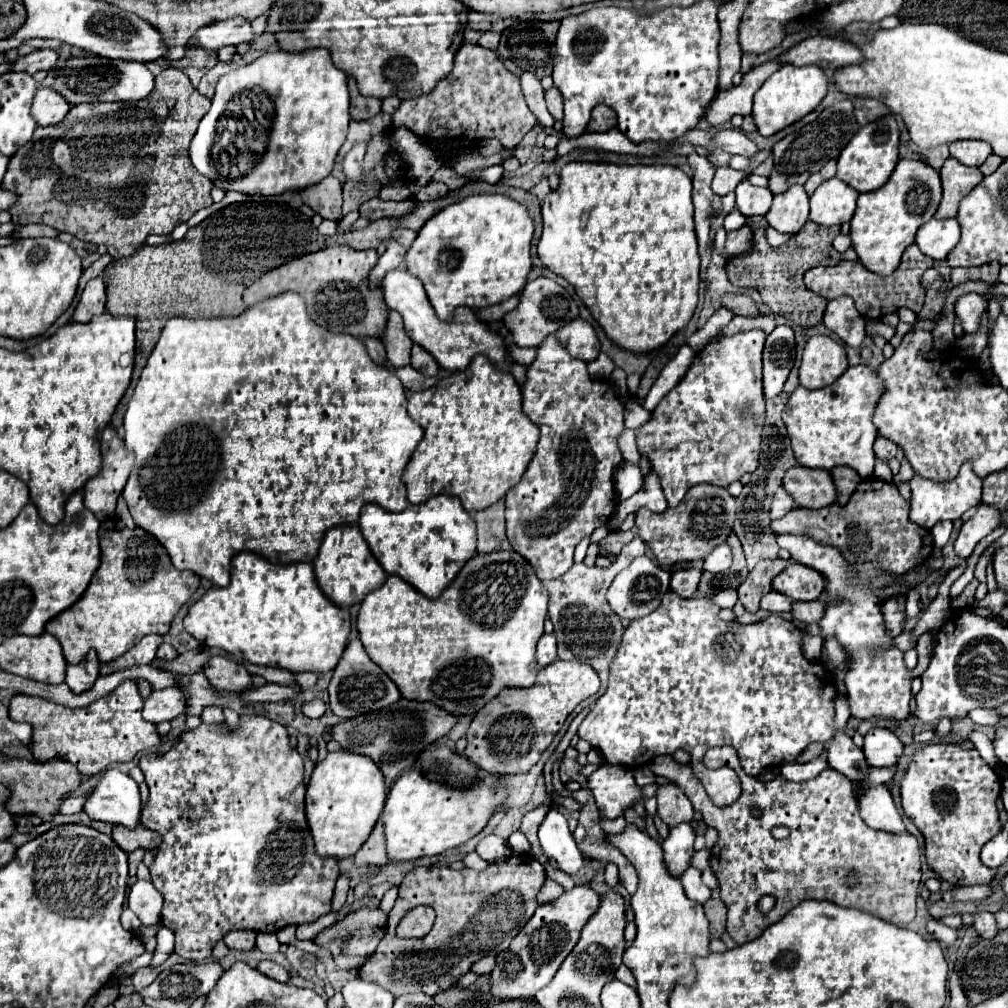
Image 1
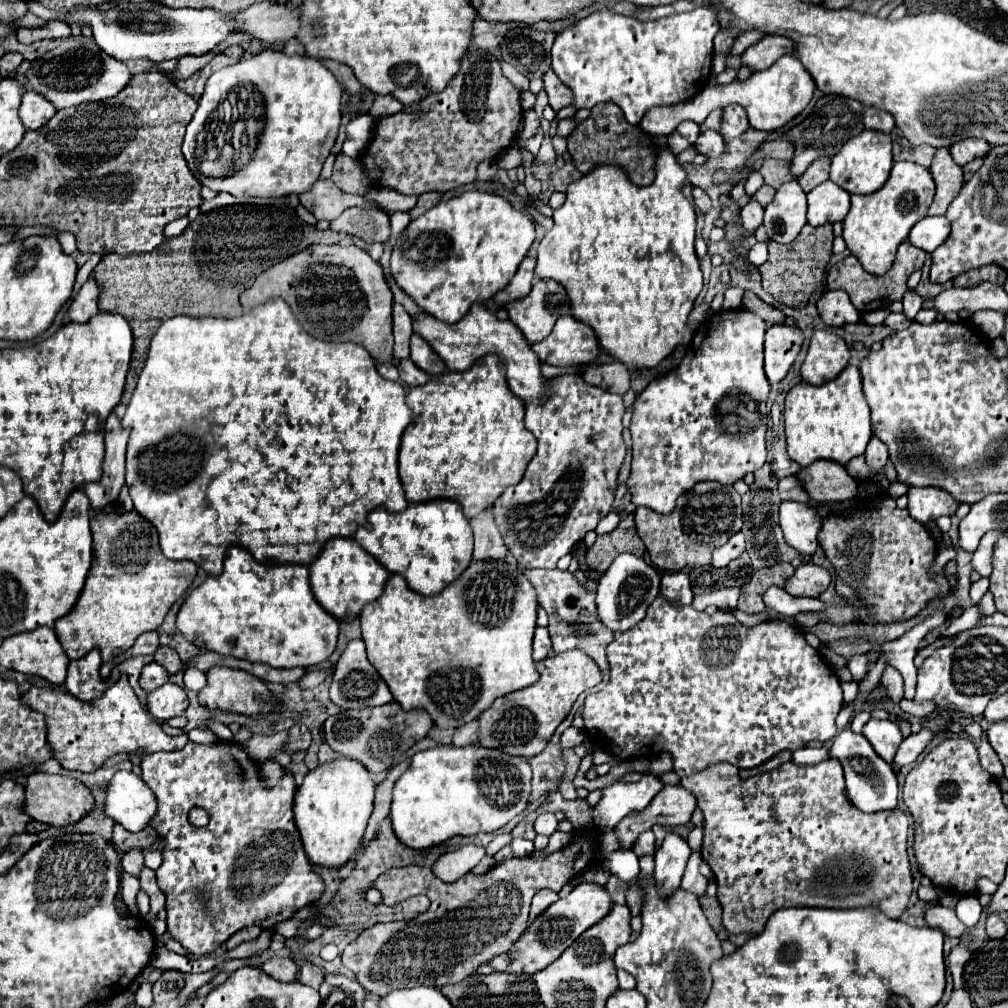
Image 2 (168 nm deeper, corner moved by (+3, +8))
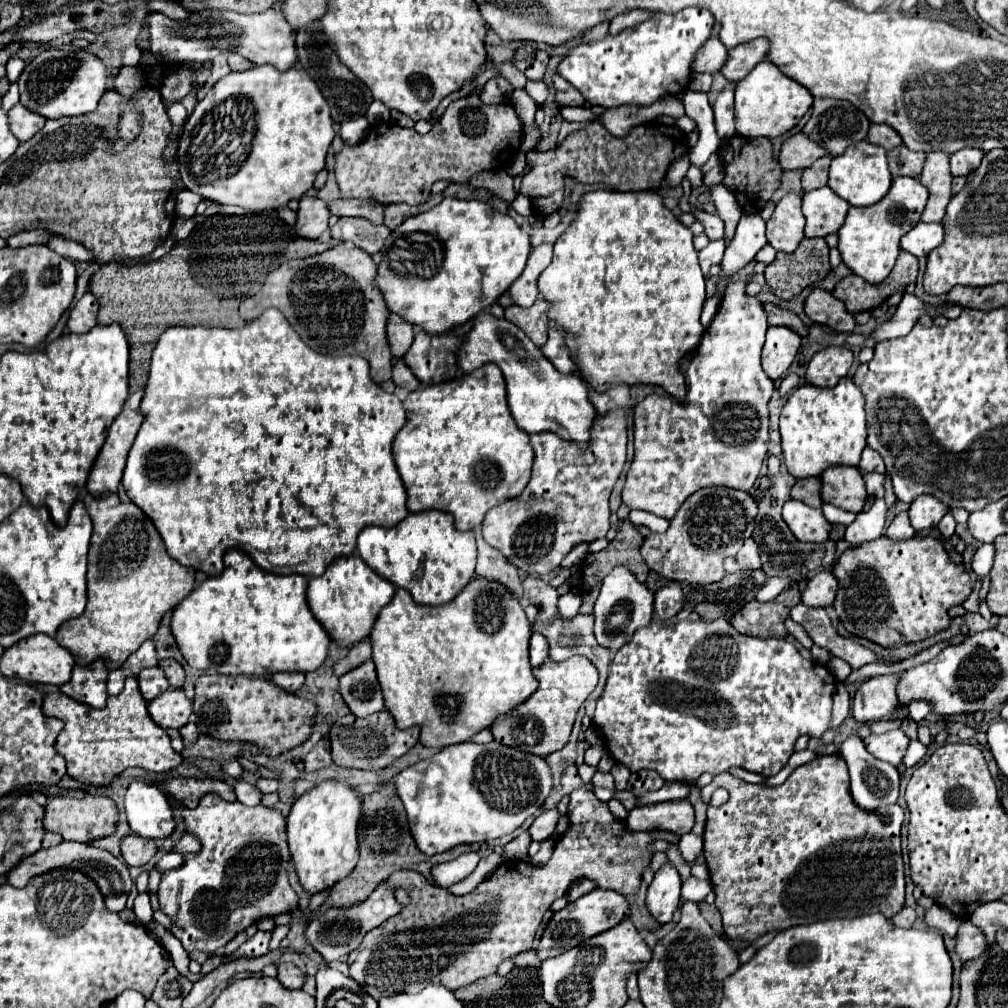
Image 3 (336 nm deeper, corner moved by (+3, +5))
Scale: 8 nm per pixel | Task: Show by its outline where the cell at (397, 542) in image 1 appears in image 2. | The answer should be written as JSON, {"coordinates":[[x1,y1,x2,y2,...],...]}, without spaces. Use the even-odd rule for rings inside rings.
{"coordinates":[[429,500,409,504,405,512,391,514,383,508,367,516,367,524,355,532,355,540,391,574,401,574,407,586,423,596,435,596,471,564,473,534,469,520,453,500]]}

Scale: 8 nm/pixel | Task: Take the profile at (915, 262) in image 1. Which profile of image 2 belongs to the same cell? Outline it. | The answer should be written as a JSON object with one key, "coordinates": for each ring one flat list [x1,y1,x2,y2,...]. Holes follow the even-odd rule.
{"coordinates":[[905,240,905,242,901,242,901,246,897,250,895,264,891,266,891,270,885,276,873,276,873,274,865,272,863,266,859,264,859,260,855,256,849,256,831,268,831,272,827,276,827,288,829,290,845,290,849,294,853,306,859,312,871,312,877,308,887,308,887,306,891,306,891,302,903,298,903,294,907,292,907,278,915,270,919,270,923,266,923,262,925,262,925,252,915,248,911,242]]}

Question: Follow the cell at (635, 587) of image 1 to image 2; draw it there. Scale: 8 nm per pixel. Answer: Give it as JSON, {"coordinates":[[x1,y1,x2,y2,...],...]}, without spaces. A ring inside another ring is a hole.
{"coordinates":[[619,554,607,572,599,578,597,586,597,612,603,626,607,626,611,632,627,632,635,628,645,618,651,602,659,596,659,580,659,572,643,558,633,554]]}

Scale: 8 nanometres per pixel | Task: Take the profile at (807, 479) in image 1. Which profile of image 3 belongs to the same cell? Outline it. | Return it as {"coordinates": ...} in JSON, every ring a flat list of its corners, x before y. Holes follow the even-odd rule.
{"coordinates":[[833,465,821,473,821,499,845,511,859,513,865,505,867,491,857,467]]}

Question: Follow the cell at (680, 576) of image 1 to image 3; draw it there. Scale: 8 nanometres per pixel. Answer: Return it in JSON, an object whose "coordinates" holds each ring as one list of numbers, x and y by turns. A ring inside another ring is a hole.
{"coordinates":[[677,581,661,587,655,593,655,615,663,621,675,617,683,609,683,591]]}

